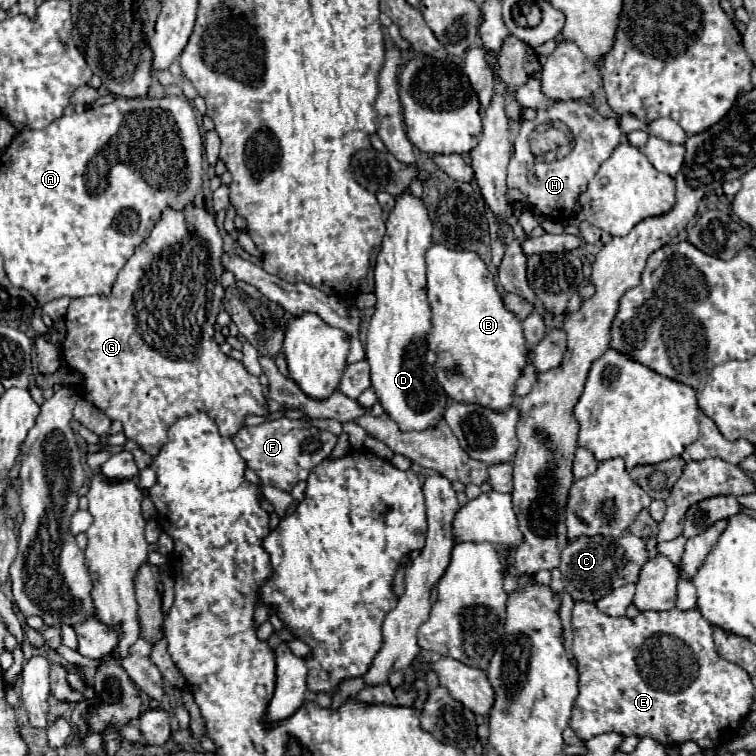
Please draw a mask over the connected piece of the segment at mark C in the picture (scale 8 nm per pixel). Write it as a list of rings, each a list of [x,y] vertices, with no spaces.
[[[624,534],[620,538],[612,536],[578,536],[570,540],[570,544],[562,550],[562,584],[564,590],[576,602],[598,602],[600,598],[608,596],[616,588],[636,582],[642,566],[648,562],[646,544],[642,538],[634,534]]]

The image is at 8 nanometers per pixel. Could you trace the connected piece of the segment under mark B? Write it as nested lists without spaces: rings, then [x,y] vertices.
[[[432,244],[426,252],[426,296],[432,306],[432,328],[428,332],[428,350],[436,354],[434,372],[444,392],[456,402],[476,402],[492,410],[506,410],[514,402],[514,382],[526,366],[528,344],[522,334],[522,322],[504,306],[496,290],[494,276],[476,252],[452,250],[444,244]]]

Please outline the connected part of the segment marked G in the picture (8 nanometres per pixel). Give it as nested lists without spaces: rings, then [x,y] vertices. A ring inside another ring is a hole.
[[[188,204],[182,210],[174,210],[174,208],[166,208],[160,216],[160,220],[156,222],[156,226],[152,228],[150,236],[134,250],[132,258],[124,264],[124,268],[118,272],[118,278],[112,286],[110,296],[100,298],[100,296],[86,296],[86,298],[76,298],[72,300],[68,314],[66,314],[66,340],[62,346],[62,354],[64,354],[64,362],[70,370],[76,370],[84,376],[84,392],[82,396],[86,400],[90,400],[96,408],[100,408],[110,420],[120,420],[124,426],[124,434],[128,440],[134,440],[136,444],[142,446],[142,450],[150,456],[156,456],[158,450],[164,446],[166,442],[166,432],[168,428],[178,420],[184,418],[188,414],[194,414],[198,410],[208,412],[208,416],[218,424],[220,434],[224,436],[234,436],[240,432],[240,428],[244,426],[244,418],[246,416],[270,416],[266,398],[262,394],[262,384],[258,380],[258,376],[246,372],[246,368],[242,366],[242,362],[236,362],[234,358],[226,356],[220,352],[218,344],[214,342],[214,332],[216,332],[216,316],[222,310],[222,298],[224,298],[224,288],[222,288],[222,274],[224,274],[224,266],[222,266],[222,236],[214,224],[214,216],[206,210],[206,206],[200,204]]]

